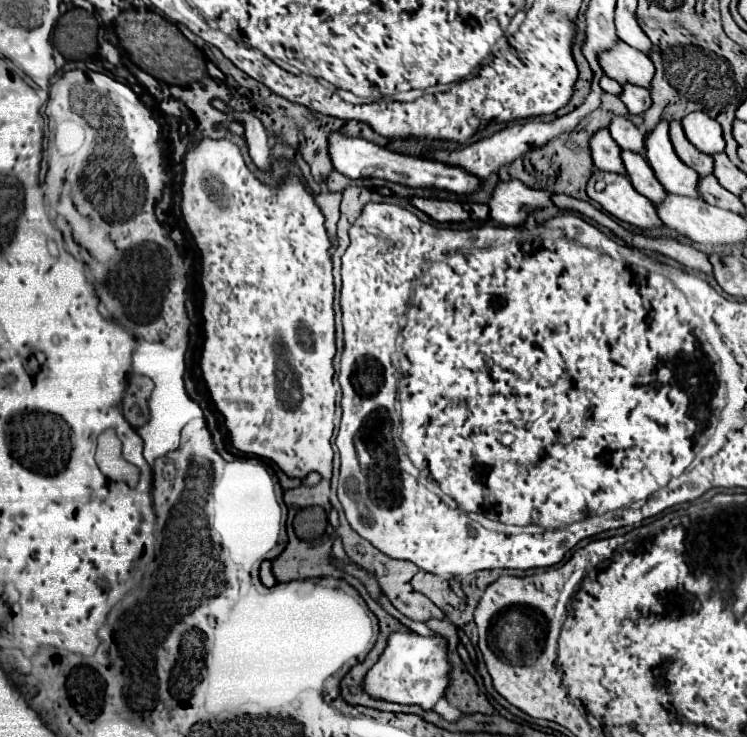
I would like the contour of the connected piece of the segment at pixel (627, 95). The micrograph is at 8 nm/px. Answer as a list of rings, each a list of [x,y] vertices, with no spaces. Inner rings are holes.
[[[624,85],[620,99],[632,115],[644,115],[646,109],[650,109],[650,91],[648,89],[642,89],[636,85]]]

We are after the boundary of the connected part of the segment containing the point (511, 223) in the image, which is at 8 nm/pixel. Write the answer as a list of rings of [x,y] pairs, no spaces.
[[[518,179],[498,183],[496,191],[492,193],[492,199],[488,201],[490,217],[506,227],[518,227],[528,219],[530,213],[546,209],[550,205],[552,193],[530,189]]]

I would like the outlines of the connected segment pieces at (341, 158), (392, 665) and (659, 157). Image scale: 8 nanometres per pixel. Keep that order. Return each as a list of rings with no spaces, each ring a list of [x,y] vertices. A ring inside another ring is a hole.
[[[340,133],[330,135],[330,159],[332,159],[334,169],[350,179],[378,177],[378,179],[392,181],[392,183],[398,183],[404,187],[412,187],[412,189],[436,187],[436,189],[458,193],[458,195],[472,195],[476,191],[480,191],[484,185],[484,181],[480,177],[468,173],[462,167],[454,167],[454,165],[430,161],[430,159],[416,159],[416,157],[400,155],[400,153],[388,151],[384,147],[378,147],[366,139],[352,139],[352,137],[344,137]]]
[[[414,633],[414,649],[406,649],[406,645],[398,645],[398,637],[392,635],[380,661],[368,671],[370,693],[394,693],[396,703],[416,703],[422,709],[432,709],[444,695],[448,671],[450,663],[446,659],[446,641],[442,637],[420,637]]]
[[[660,121],[660,125],[646,137],[644,157],[668,193],[702,197],[702,193],[698,193],[700,175],[688,165],[684,165],[674,153],[670,135],[668,135],[668,121]]]

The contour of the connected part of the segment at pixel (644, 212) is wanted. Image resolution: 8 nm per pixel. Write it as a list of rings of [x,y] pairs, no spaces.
[[[598,171],[588,181],[588,197],[602,205],[602,209],[620,221],[640,229],[658,229],[658,213],[654,203],[640,195],[628,177]]]

